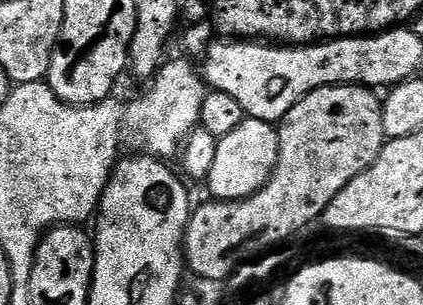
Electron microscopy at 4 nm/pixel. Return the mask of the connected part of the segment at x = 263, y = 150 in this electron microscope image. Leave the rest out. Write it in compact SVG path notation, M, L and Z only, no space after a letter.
M246 119L229 137L219 140L213 169L209 169L205 186L215 201L238 201L255 195L271 180L279 160L279 133L272 124L260 119Z

